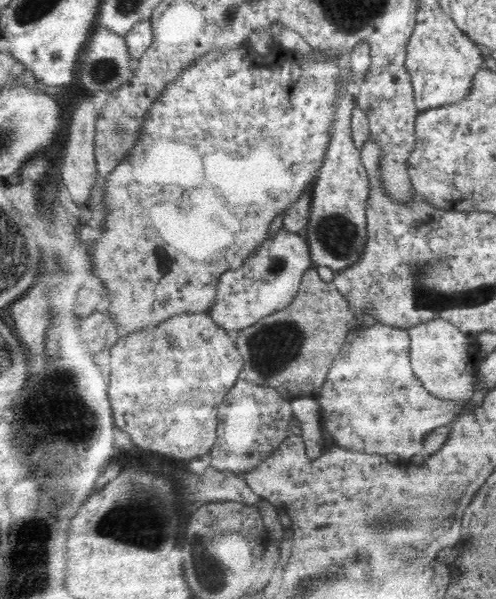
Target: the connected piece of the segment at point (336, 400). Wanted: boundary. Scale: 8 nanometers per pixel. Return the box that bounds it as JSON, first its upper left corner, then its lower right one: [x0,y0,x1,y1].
[316,322,466,459]

